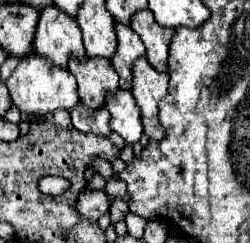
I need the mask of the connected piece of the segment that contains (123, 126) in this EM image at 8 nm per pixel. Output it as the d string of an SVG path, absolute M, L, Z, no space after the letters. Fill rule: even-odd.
M115 91L107 97L107 109L111 113L111 131L119 133L127 145L135 145L143 135L143 121L139 107L131 91Z

